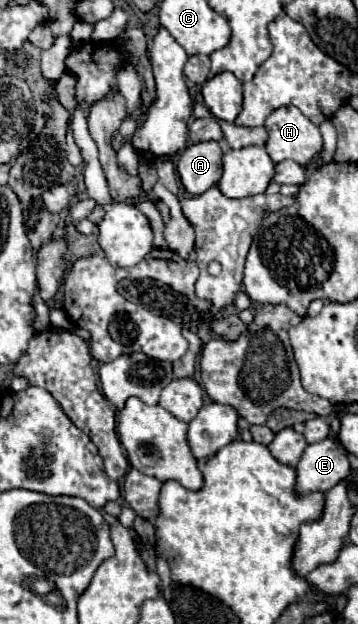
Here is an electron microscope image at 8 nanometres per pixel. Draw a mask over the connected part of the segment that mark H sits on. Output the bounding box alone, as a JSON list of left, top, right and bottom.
[265,105,323,167]

